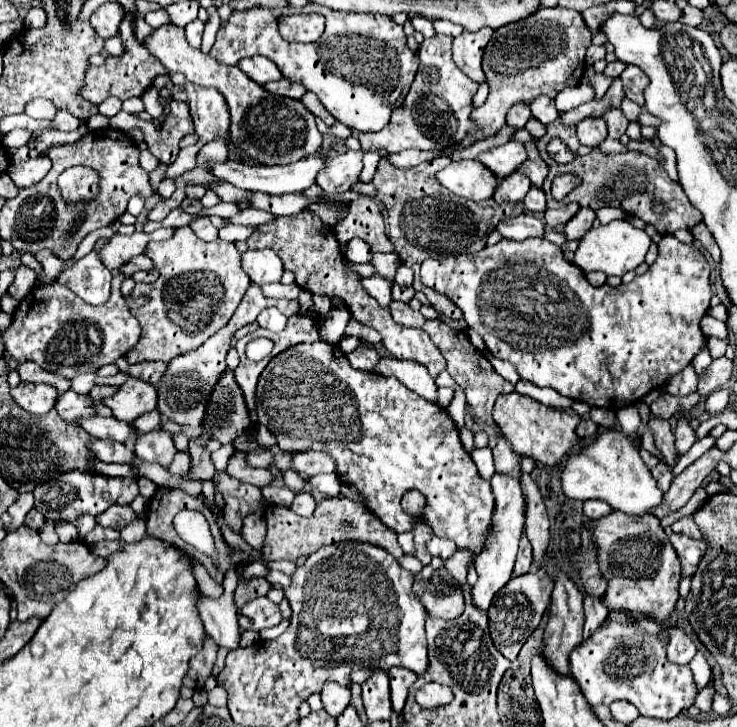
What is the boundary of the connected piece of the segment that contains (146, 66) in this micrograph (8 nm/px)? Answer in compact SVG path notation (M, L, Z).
M126 15L126 19L120 25L120 37L124 41L126 53L122 57L108 57L104 61L104 65L98 67L98 69L88 69L88 73L84 77L84 89L80 91L80 97L84 97L86 101L92 101L92 103L100 105L110 95L114 95L122 101L126 101L130 97L142 97L144 91L154 83L154 79L158 75L168 75L164 65L160 65L160 61L156 61L156 57L152 57L142 47L142 43L134 37L134 27L132 27L132 17L130 15Z

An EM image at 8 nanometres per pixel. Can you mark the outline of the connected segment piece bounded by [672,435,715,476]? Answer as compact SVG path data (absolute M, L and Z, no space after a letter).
M708 435L700 440L697 440L690 450L683 454L677 465L674 469L672 469L672 474L674 476L679 475L686 467L694 463L697 459L699 459L704 453L706 453L711 447L715 444L715 438Z

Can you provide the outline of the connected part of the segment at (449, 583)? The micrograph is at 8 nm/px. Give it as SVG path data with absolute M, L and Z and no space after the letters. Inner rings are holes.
M426 565L414 581L414 591L418 599L424 603L426 613L438 619L456 619L464 611L464 593L460 583L442 569L432 569Z

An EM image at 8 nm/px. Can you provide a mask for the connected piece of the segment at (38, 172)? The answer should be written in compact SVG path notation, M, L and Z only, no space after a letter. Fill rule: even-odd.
M44 155L38 159L28 159L28 161L10 161L8 175L18 187L30 187L38 183L52 167L52 161Z

